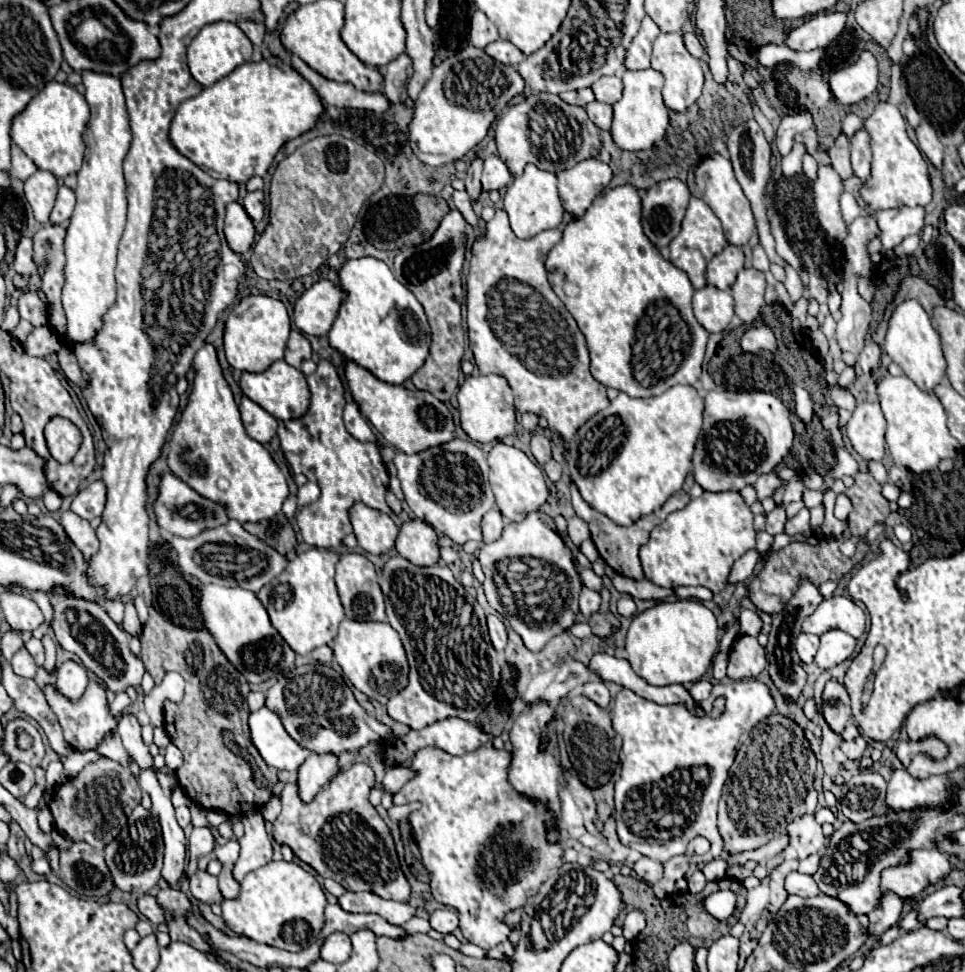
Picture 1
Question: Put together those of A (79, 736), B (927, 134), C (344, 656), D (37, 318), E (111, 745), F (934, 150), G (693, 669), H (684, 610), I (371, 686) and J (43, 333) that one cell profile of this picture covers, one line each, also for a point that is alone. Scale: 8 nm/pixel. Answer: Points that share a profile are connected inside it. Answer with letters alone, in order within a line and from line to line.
A
B F
C I
D
E
G H
J

